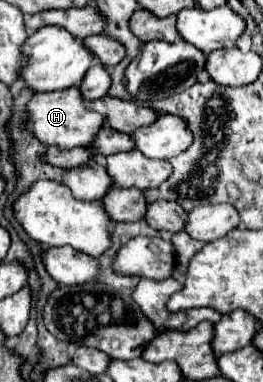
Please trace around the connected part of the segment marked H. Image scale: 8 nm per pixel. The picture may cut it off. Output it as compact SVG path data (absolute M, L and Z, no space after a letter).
M70 87L64 91L52 91L52 93L34 93L34 97L26 105L26 113L28 113L28 119L26 119L28 131L40 143L54 145L58 149L74 149L74 147L88 145L104 123L104 117L100 113L88 111L84 107L78 87Z

